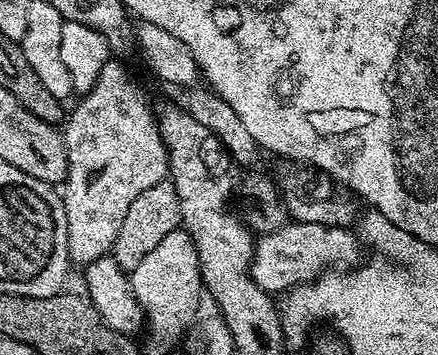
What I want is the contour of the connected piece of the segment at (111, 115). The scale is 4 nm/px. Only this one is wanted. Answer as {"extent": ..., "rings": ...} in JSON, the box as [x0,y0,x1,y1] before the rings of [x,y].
{"extent":[61,59,168,267],"rings":[[[111,59],[106,62],[96,83],[81,94],[79,101],[82,102],[71,113],[69,110],[64,121],[68,167],[61,199],[68,223],[70,259],[79,267],[91,265],[113,250],[120,223],[124,223],[124,215],[128,215],[128,207],[132,207],[136,195],[140,195],[140,191],[148,191],[148,187],[156,187],[156,183],[168,177],[168,154],[158,130],[155,110],[150,110],[137,79],[118,61],[121,60]]]}

